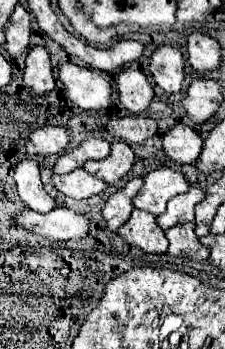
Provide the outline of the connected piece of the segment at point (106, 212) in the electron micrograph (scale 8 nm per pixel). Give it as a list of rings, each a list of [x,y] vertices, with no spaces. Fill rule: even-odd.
[[[133,178],[103,204],[101,214],[105,220],[105,230],[115,232],[123,222],[127,222],[127,218],[131,216],[131,210],[133,210],[131,200],[141,190],[141,186],[143,186],[143,180]]]

